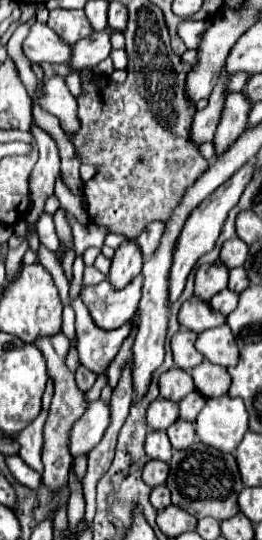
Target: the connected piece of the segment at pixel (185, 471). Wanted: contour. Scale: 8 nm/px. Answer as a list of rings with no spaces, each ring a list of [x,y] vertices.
[[[195,442],[187,450],[173,452],[169,466],[171,470],[167,478],[167,488],[171,492],[171,502],[175,506],[181,506],[185,512],[195,516],[197,520],[205,516],[227,520],[239,512],[237,494],[243,490],[243,482],[241,482],[233,454],[223,454],[215,448],[205,446],[203,442]]]

